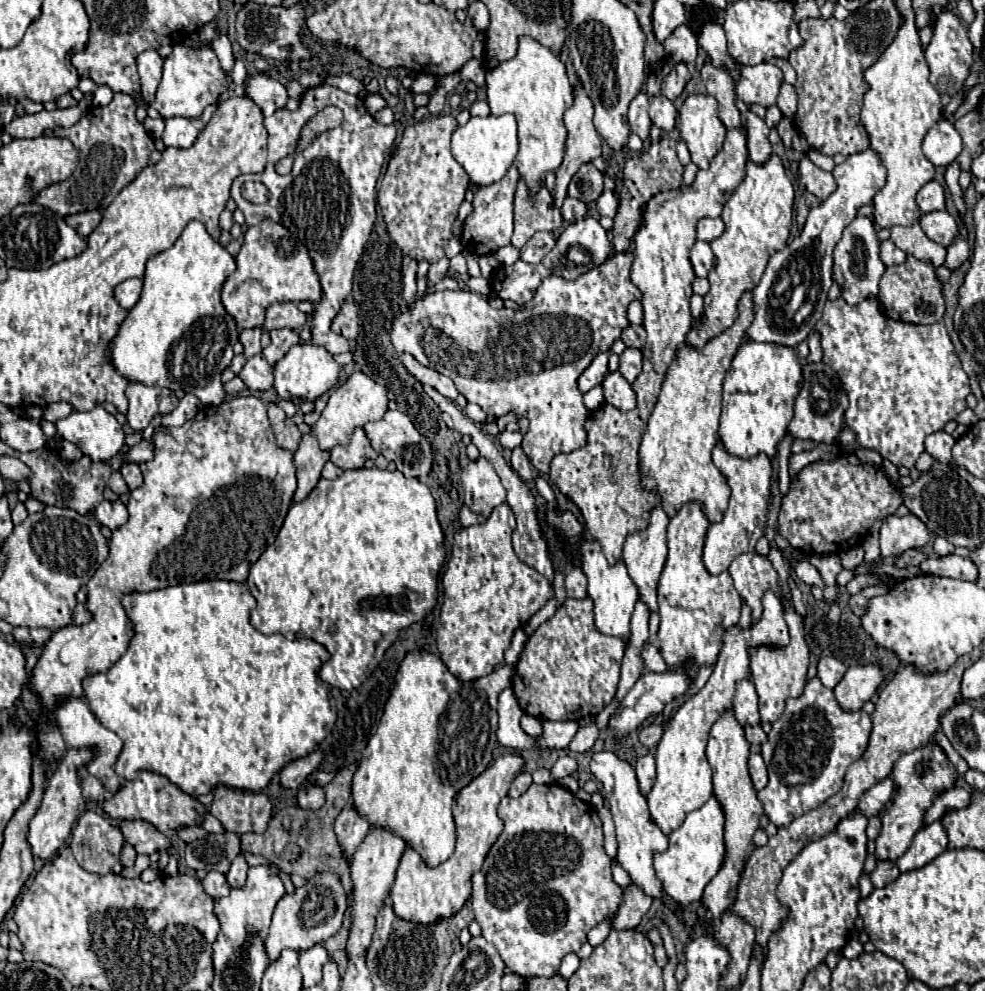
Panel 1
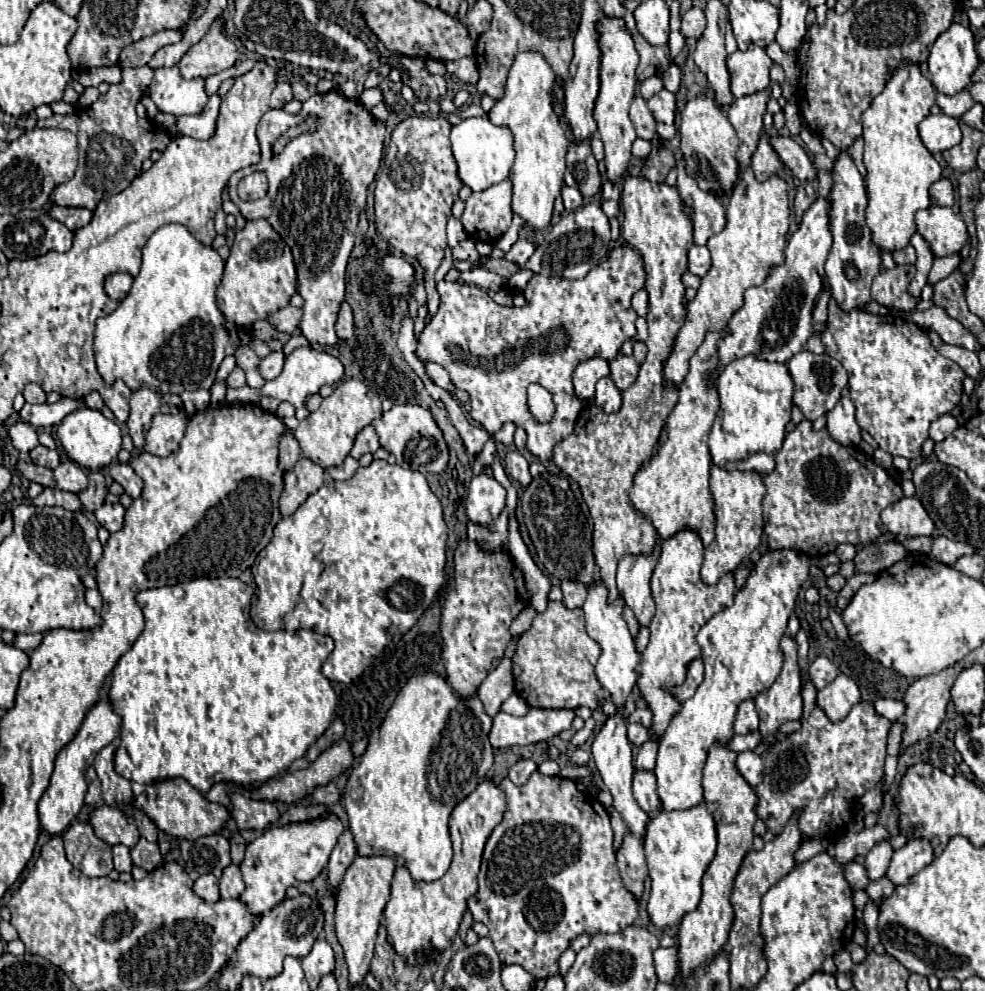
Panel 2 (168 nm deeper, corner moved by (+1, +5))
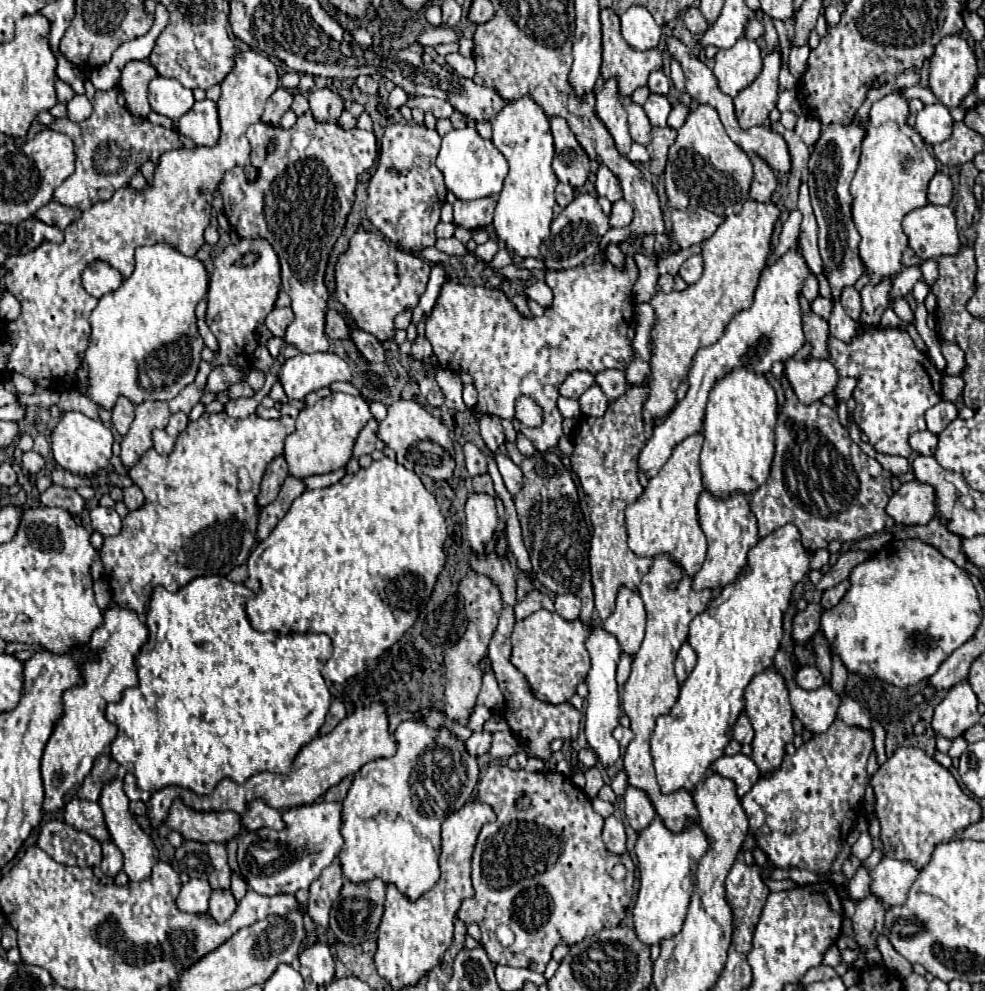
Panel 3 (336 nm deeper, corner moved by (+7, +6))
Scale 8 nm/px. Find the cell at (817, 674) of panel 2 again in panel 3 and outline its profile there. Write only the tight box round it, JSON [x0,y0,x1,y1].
[796,665,826,691]

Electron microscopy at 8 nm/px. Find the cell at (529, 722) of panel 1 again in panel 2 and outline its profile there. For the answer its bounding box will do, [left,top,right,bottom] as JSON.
[502,694,530,716]

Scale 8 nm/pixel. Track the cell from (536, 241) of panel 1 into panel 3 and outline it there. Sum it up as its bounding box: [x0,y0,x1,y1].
[490,247,512,269]

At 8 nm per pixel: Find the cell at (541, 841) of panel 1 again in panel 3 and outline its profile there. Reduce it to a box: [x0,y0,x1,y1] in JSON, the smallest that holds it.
[456,765,634,973]

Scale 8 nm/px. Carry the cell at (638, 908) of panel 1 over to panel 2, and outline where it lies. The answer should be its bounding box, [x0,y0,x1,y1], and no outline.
[616,834,648,900]

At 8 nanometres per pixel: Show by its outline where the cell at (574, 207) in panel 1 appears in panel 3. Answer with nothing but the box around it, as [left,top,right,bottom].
[556,183,574,207]

